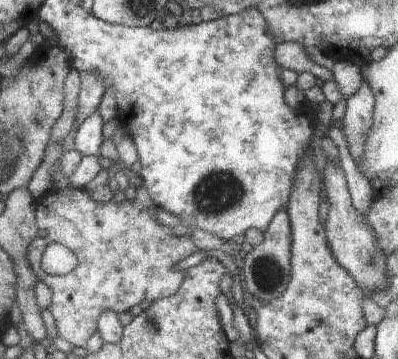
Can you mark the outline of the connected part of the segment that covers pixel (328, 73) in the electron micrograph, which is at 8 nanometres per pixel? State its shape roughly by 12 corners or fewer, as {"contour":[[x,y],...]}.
{"contour":[[277,43],[275,61],[281,69],[310,72],[325,83],[330,69],[317,65],[301,44]]}

